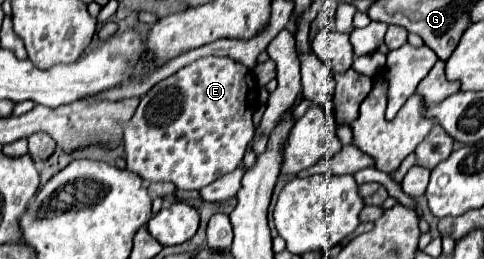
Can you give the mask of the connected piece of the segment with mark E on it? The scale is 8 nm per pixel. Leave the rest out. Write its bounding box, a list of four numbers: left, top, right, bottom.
[124,56,258,190]

